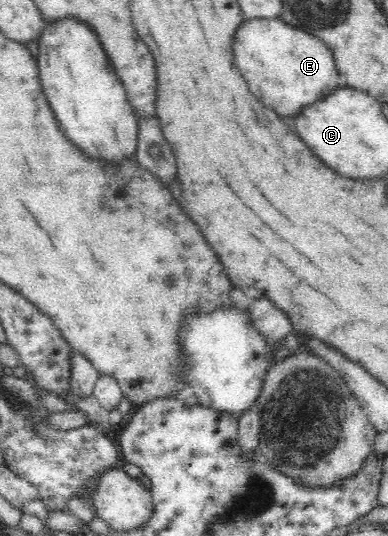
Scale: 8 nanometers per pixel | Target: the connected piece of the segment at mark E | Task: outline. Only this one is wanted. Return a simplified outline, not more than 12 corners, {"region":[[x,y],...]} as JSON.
{"region":[[279,18],[232,40],[249,90],[293,116],[338,86],[320,38]]}

